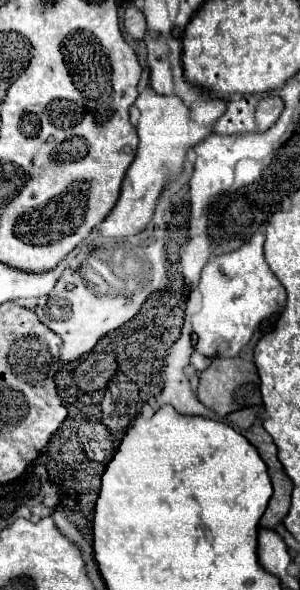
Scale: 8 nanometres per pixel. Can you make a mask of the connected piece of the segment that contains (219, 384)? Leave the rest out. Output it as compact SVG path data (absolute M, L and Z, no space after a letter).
M227 358L227 360L211 360L209 368L199 374L199 388L197 388L197 398L203 406L211 408L219 416L227 416L235 410L247 408L261 404L261 392L259 392L261 380L257 374L257 366L253 360L243 360L243 358Z

